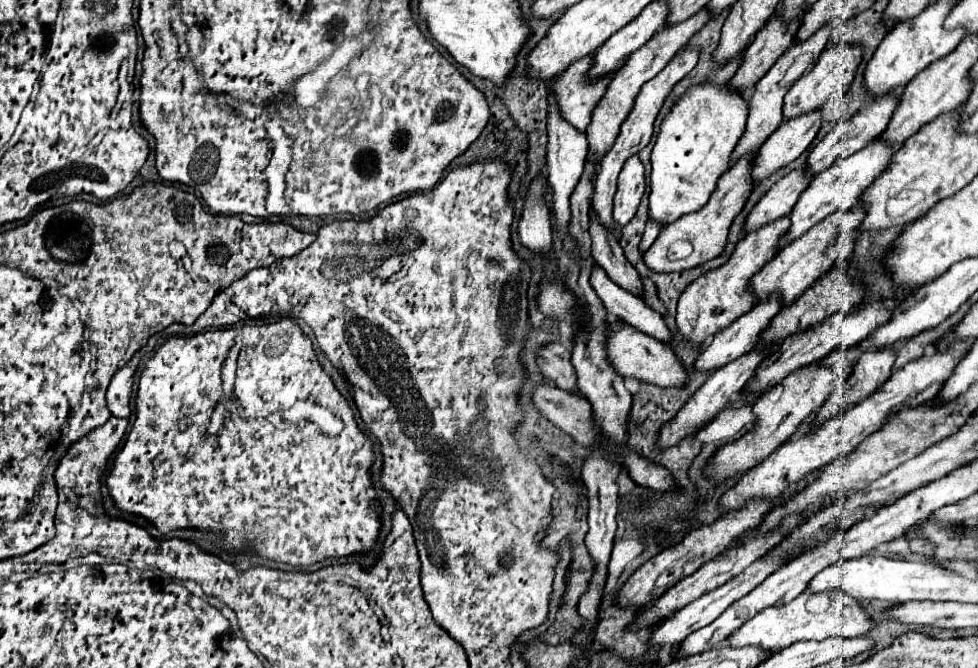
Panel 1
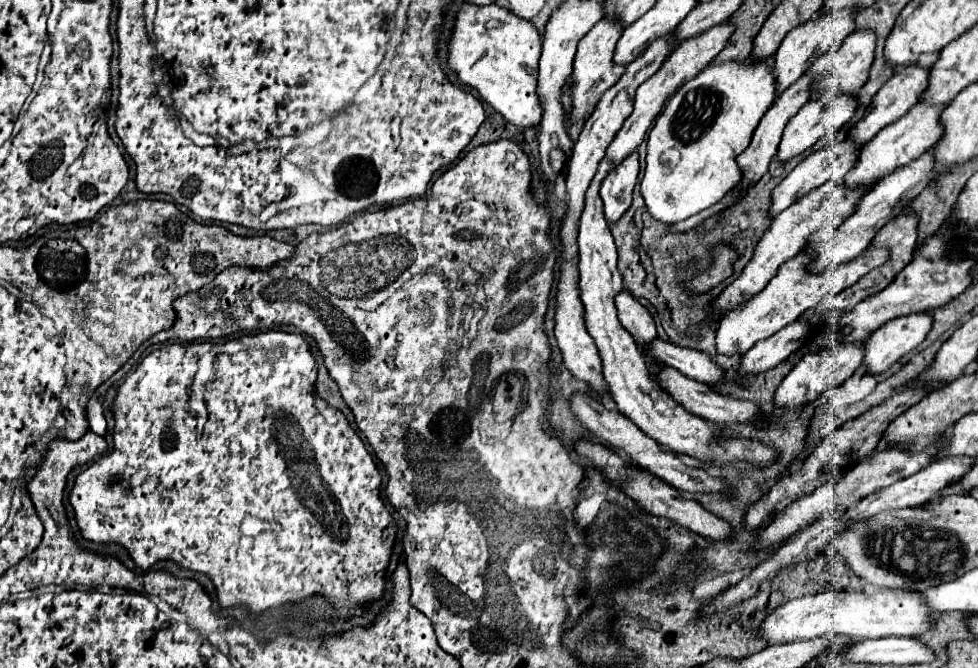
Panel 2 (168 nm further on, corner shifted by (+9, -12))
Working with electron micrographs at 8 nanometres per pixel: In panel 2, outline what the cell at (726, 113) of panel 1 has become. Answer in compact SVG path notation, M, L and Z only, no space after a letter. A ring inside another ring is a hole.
M768 59L724 61L704 67L694 79L684 83L666 103L648 137L646 173L642 179L642 197L650 215L662 223L674 225L714 203L718 203L734 185L742 181L736 157L750 145L758 121L776 99L776 79Z

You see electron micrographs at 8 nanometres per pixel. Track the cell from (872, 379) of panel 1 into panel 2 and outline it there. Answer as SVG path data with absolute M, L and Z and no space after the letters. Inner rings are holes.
M930 313L904 315L902 319L892 319L872 333L864 345L864 363L868 373L886 371L900 357L916 349L932 329Z

